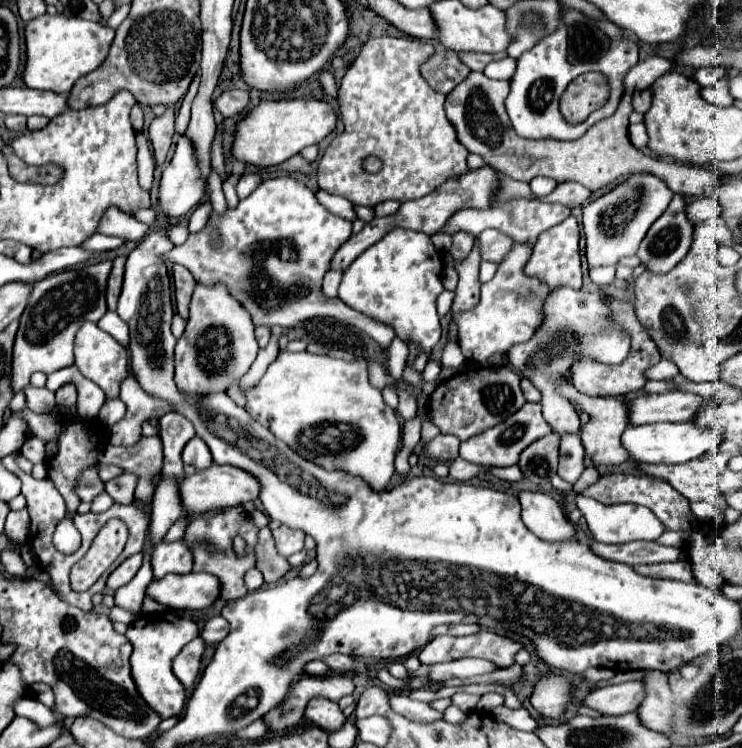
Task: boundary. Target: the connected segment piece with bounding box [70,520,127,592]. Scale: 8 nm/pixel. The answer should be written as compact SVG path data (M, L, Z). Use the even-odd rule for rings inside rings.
M109 520L107 526L95 536L87 554L77 562L70 572L73 590L88 590L99 577L117 560L127 542L127 526L121 520Z

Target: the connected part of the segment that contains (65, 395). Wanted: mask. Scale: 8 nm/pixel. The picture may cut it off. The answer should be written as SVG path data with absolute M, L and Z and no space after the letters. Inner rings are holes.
M63 384L57 392L55 392L55 400L59 404L75 404L77 402L77 388L73 384Z

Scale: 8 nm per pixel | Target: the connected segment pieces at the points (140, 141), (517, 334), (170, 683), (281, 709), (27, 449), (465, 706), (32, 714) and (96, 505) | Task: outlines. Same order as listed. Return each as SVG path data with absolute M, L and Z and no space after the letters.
M141 132L137 134L137 166L139 166L139 184L145 190L149 190L151 182L153 182L155 160L153 160L153 154L149 150L149 142Z
M515 242L513 250L499 264L497 274L482 284L479 306L457 318L459 346L465 360L473 358L475 362L485 362L495 352L505 354L513 344L531 340L531 334L535 334L539 322L543 322L543 294L553 288L549 288L541 278L523 274L523 266L527 264L527 258L531 258L531 250L533 246Z
M159 612L159 614L145 614L137 618L133 624L129 624L125 632L127 640L133 644L131 652L131 676L135 678L135 688L139 690L139 696L155 710L161 718L169 718L175 714L181 714L185 706L185 688L179 684L179 680L171 672L171 660L179 650L199 636L199 628L193 618L175 616L171 612Z
M307 672L299 674L295 682L291 682L287 698L279 702L279 706L267 712L267 728L269 732L281 732L285 728L295 726L305 712L305 706L311 698L323 696L331 702L337 702L341 696L353 694L355 680L353 674L327 674L327 676L311 676Z
M31 436L31 438L25 440L21 452L23 452L23 456L25 456L27 460L31 460L33 464L39 464L39 460L45 458L45 444L43 444L41 440L37 440L37 438Z
M458 692L451 698L451 701L452 704L459 707L464 713L468 714L475 710L479 699L479 696Z
M19 698L19 702L15 702L15 706L13 706L13 712L17 716L25 716L25 718L37 722L39 726L49 726L49 724L57 722L57 716L35 698Z
M103 492L103 494L95 496L95 500L93 500L93 504L91 504L91 512L99 514L99 512L105 512L109 506L113 506L113 498Z

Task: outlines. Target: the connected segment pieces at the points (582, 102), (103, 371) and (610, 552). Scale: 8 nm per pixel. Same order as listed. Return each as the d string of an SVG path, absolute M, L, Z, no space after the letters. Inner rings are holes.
M587 72L575 78L571 86L567 86L559 110L567 122L577 124L579 120L585 120L605 100L607 100L607 84L603 74Z
M83 322L83 326L75 334L75 364L87 380L99 384L107 398L119 396L119 384L129 374L127 350L111 334L99 330L93 322Z
M591 542L591 550L613 562L623 564L655 564L655 562L677 562L681 550L675 546L661 546L657 542L627 542L619 546L607 546L599 542Z

